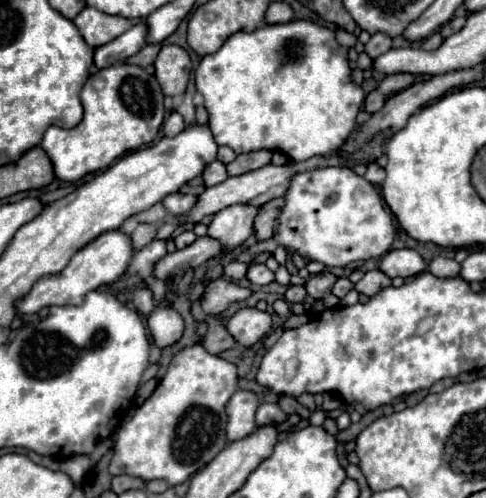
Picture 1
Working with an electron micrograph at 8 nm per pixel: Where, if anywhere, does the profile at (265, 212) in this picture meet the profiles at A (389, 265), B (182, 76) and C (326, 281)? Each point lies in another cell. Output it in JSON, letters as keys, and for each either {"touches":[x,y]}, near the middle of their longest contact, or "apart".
{"A":"apart","B":"apart","C":"apart"}

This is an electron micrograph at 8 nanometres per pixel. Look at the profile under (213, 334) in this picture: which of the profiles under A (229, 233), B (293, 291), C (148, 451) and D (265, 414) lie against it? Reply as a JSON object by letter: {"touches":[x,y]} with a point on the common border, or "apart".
{"A":"apart","B":"apart","C":{"touches":[206,350]},"D":"apart"}

